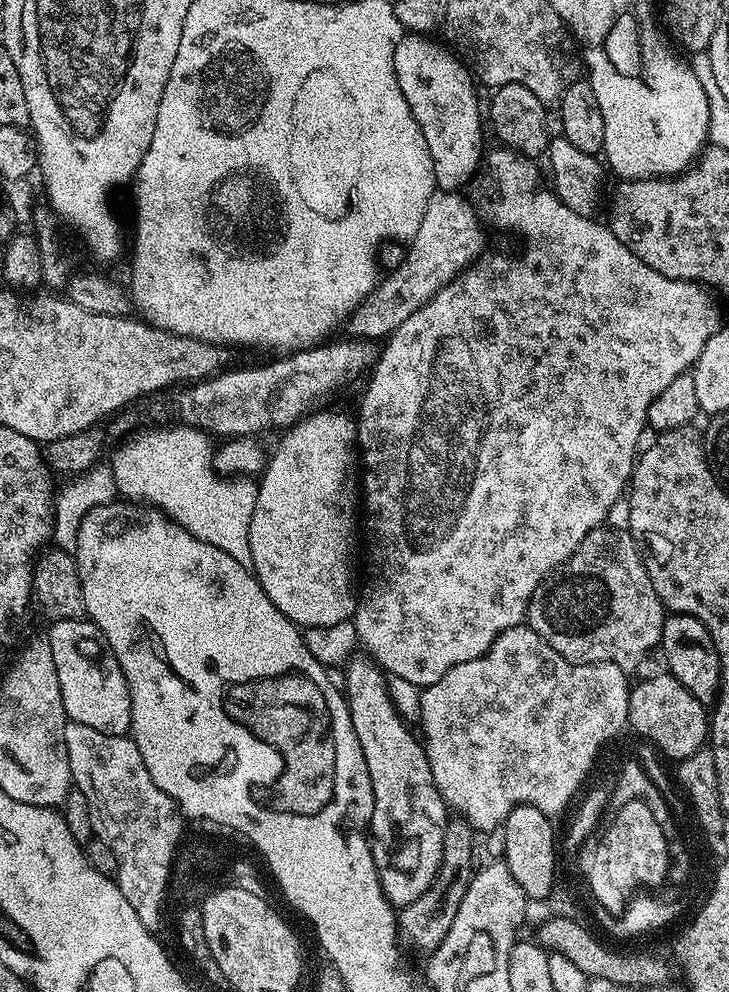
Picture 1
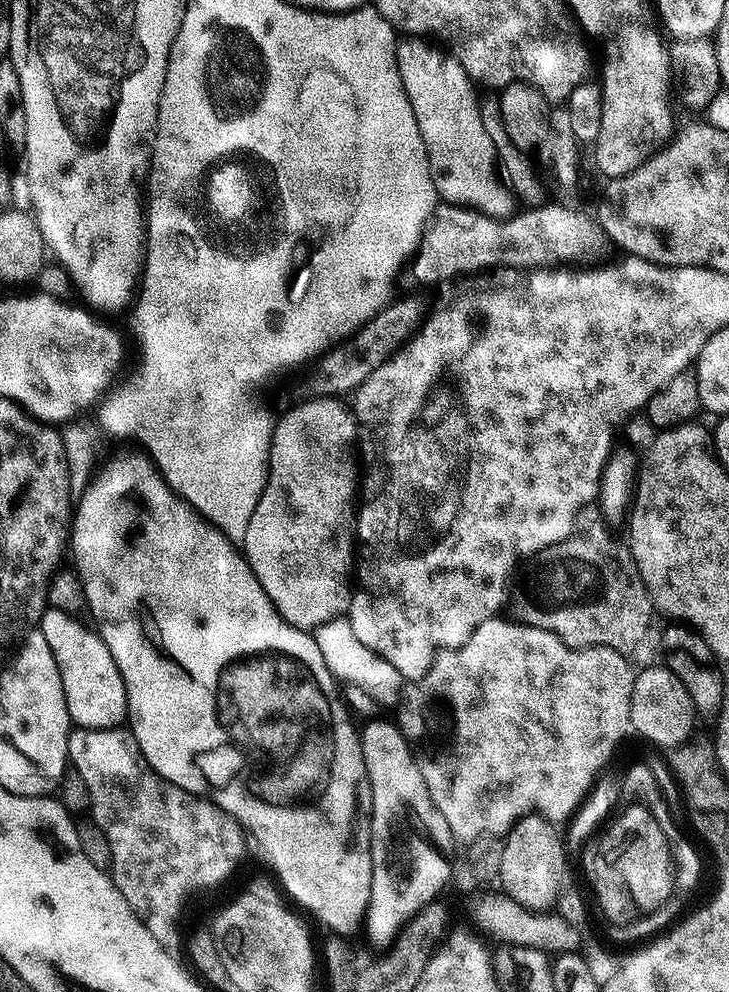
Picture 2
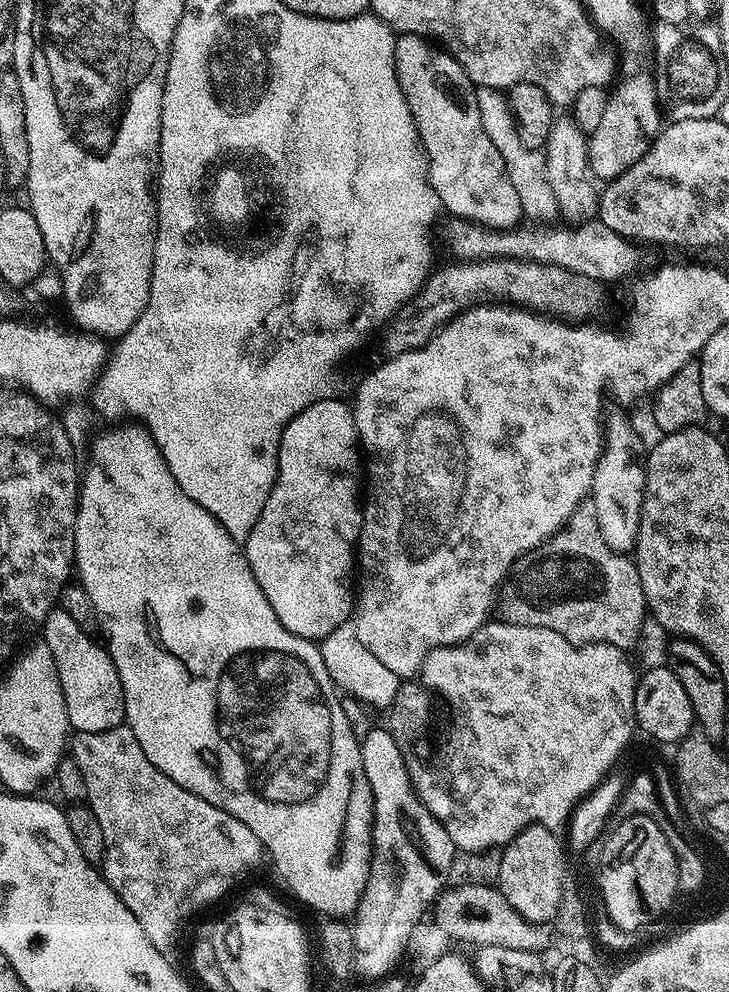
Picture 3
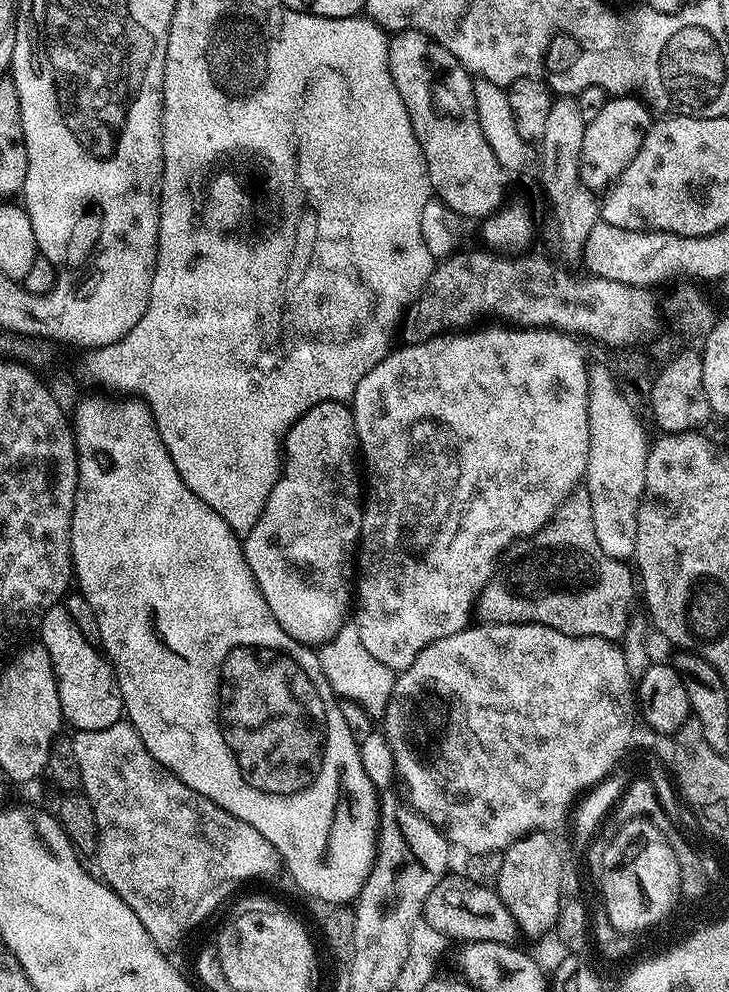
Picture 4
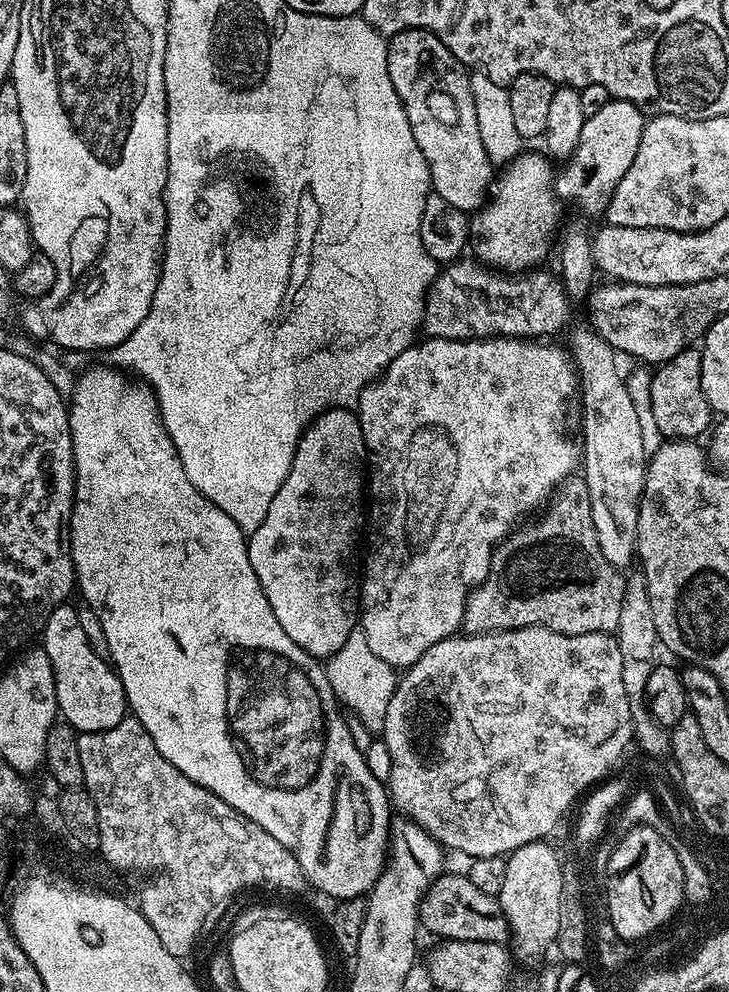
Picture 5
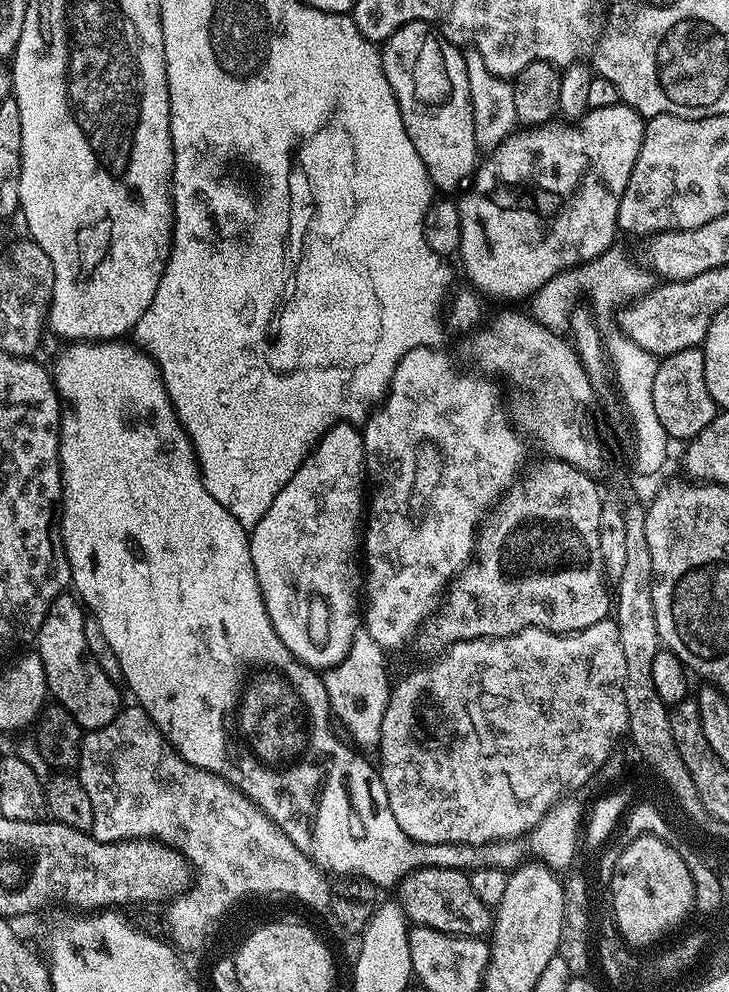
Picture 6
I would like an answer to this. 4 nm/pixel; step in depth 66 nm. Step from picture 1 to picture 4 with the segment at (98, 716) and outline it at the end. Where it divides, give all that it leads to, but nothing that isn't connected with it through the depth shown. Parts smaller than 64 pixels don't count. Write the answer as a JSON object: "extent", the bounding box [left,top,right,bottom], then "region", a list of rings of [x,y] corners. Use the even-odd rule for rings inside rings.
{"extent":[38,606,125,732],"region":[[[63,606],[46,610],[38,629],[38,640],[44,644],[53,663],[63,719],[69,725],[72,723],[76,732],[106,730],[106,726],[121,723],[125,715],[124,699],[116,681],[116,673],[112,671],[105,653],[84,637],[78,626],[74,626],[74,618],[70,618]]]}

